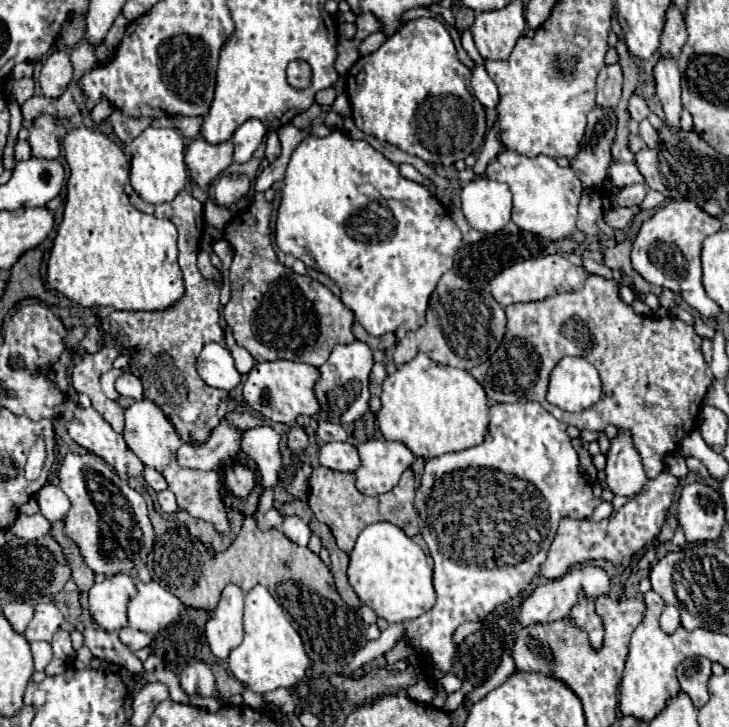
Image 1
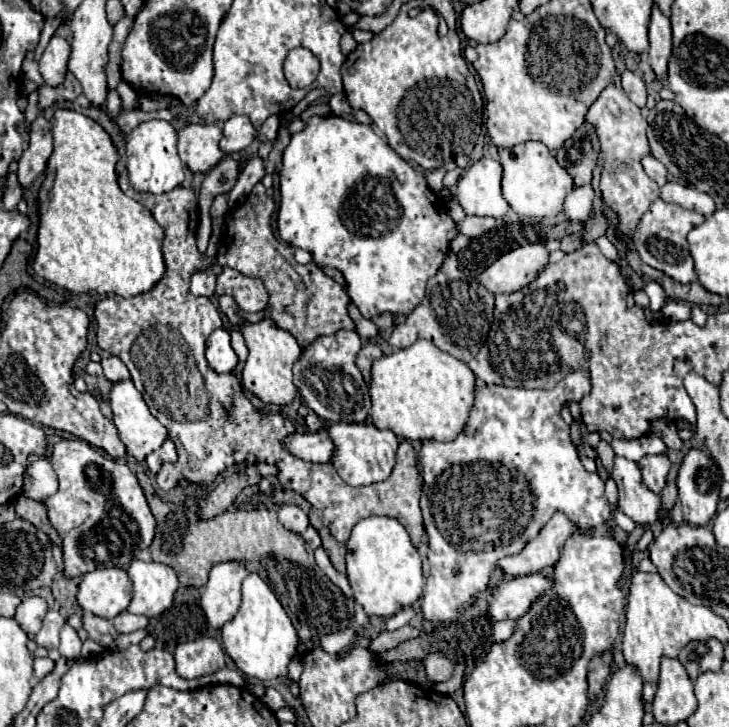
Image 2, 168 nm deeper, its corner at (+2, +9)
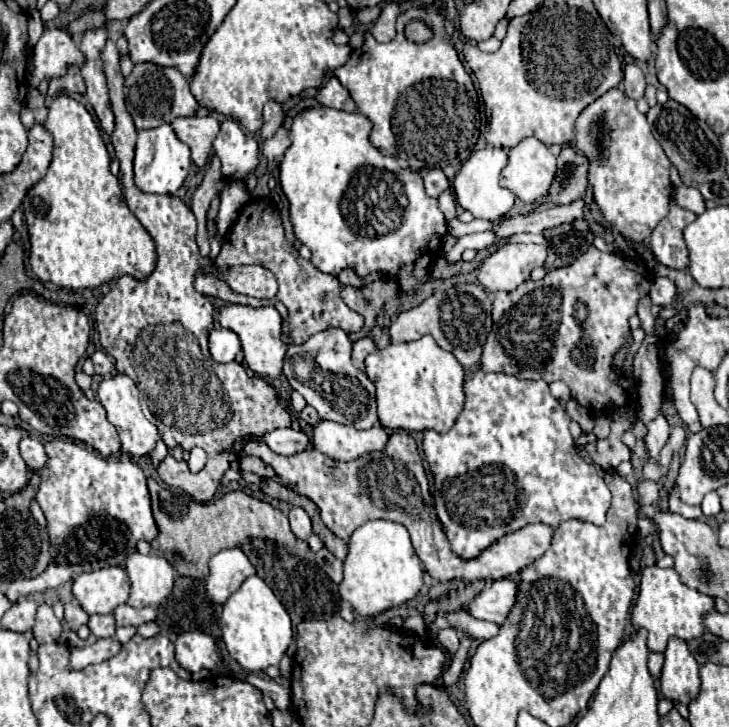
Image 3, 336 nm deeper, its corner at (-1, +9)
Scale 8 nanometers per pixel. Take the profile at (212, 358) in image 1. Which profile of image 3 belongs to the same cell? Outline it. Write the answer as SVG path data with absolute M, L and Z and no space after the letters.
M224 328L210 332L210 354L216 362L232 362L240 350L242 346L236 332Z

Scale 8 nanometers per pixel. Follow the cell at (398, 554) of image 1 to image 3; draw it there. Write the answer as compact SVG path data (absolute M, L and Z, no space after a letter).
M368 520L354 530L348 546L350 552L344 560L340 596L354 606L356 614L362 618L374 618L420 594L424 584L424 568L414 554L408 530L402 524L390 520Z

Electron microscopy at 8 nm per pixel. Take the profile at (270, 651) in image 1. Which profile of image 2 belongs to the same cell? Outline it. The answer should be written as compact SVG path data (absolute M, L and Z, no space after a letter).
M249 574L243 580L241 592L243 598L237 614L221 628L223 648L245 676L261 682L283 678L287 674L287 664L297 650L297 632L275 594L257 574Z

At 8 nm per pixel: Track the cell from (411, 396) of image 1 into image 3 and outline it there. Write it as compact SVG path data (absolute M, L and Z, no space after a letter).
M432 336L416 342L388 344L366 358L366 376L376 386L378 420L388 430L448 432L464 408L466 370L454 354L442 350Z

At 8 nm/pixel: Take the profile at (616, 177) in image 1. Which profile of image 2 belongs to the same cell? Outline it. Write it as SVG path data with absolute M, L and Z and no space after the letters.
M647 156L647 158L643 158L643 168L645 168L645 172L659 184L659 186L663 186L663 184L667 184L667 166L665 164L661 164L657 158L653 158L653 156Z

